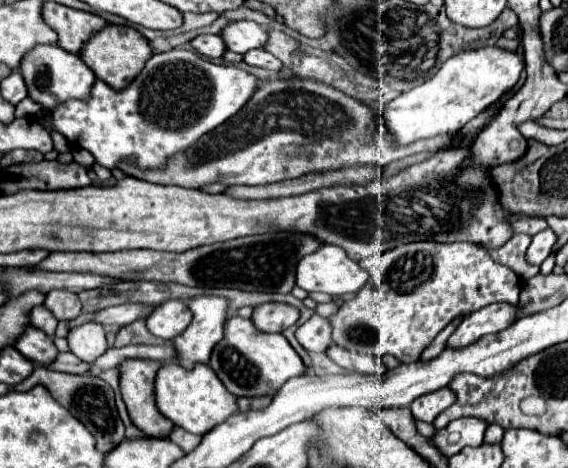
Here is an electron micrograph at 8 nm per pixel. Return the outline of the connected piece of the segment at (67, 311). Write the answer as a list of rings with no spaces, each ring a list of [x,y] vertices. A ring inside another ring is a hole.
[[[50,290],[46,296],[44,306],[58,318],[58,320],[74,320],[80,316],[82,306],[78,300],[78,294],[68,290]]]

